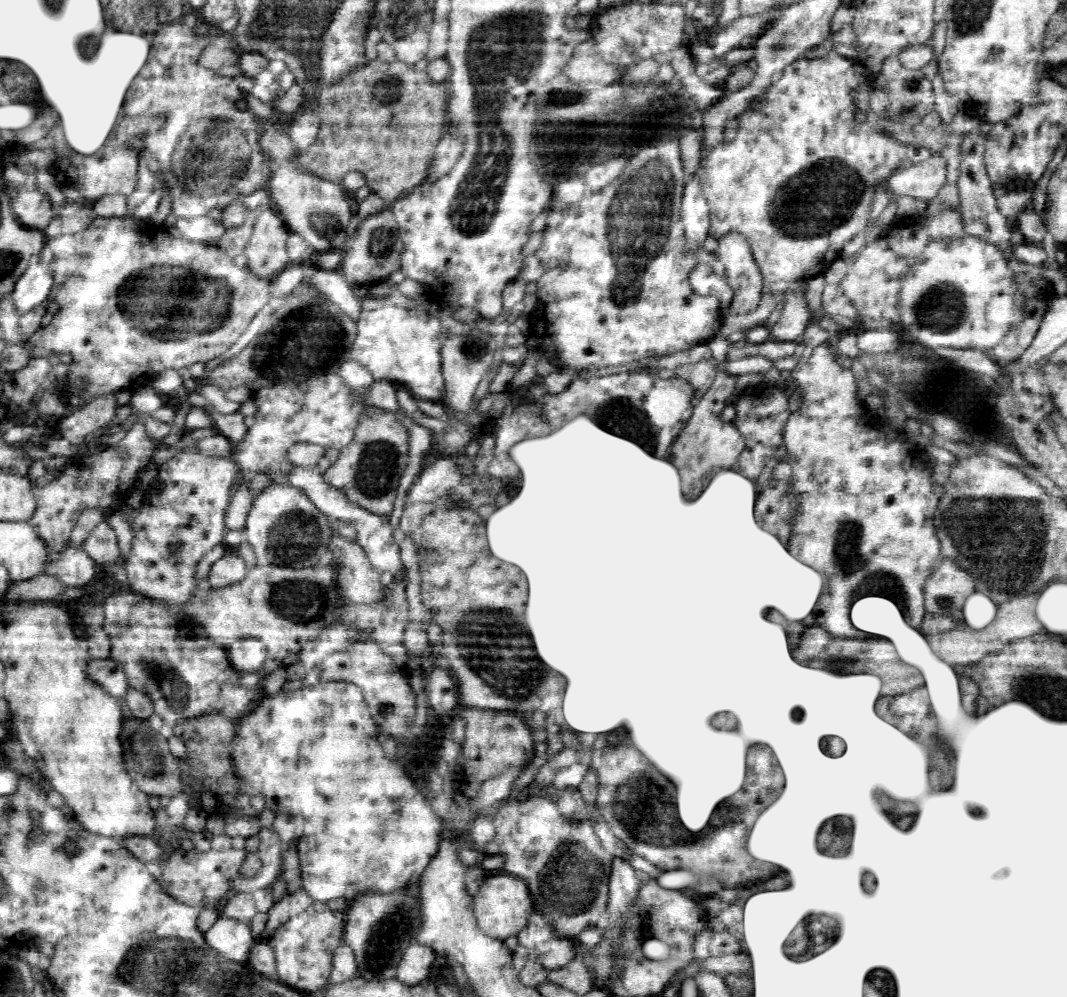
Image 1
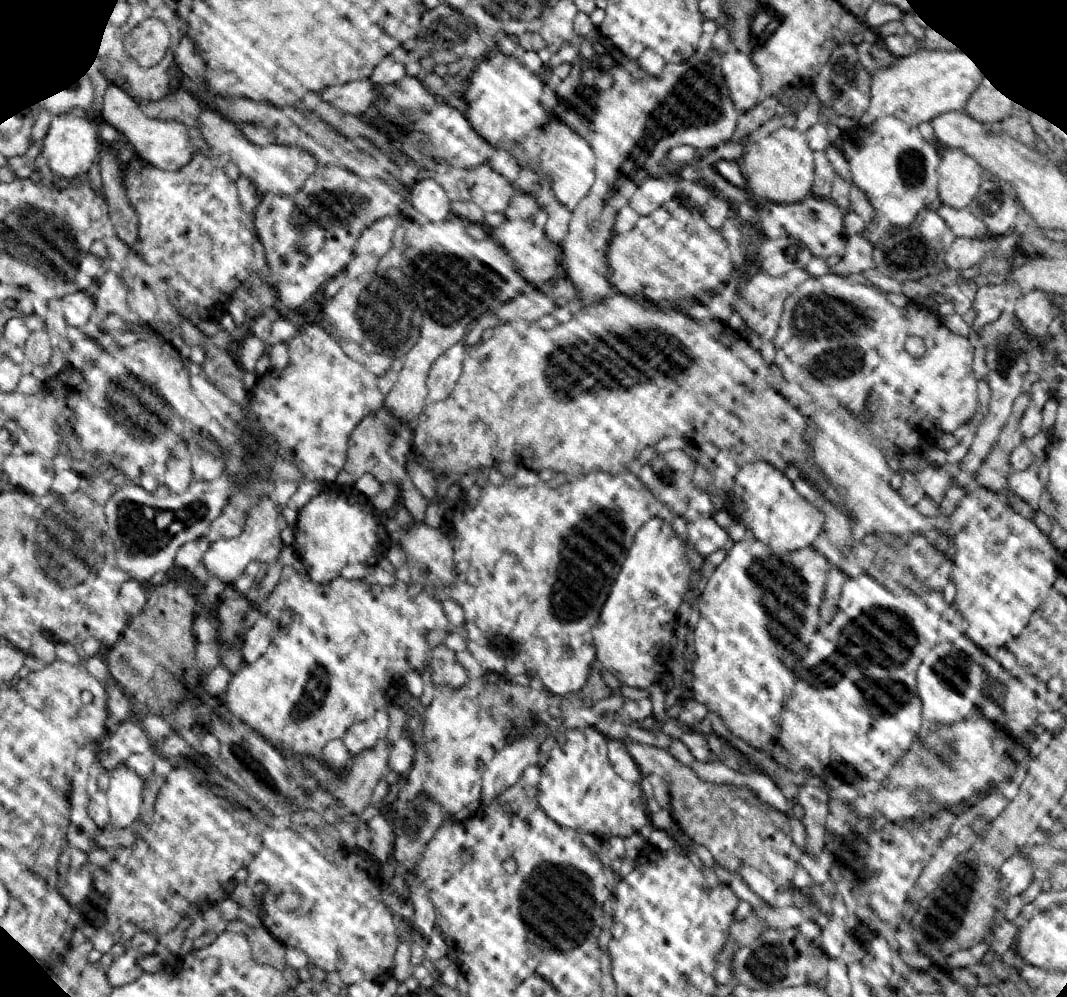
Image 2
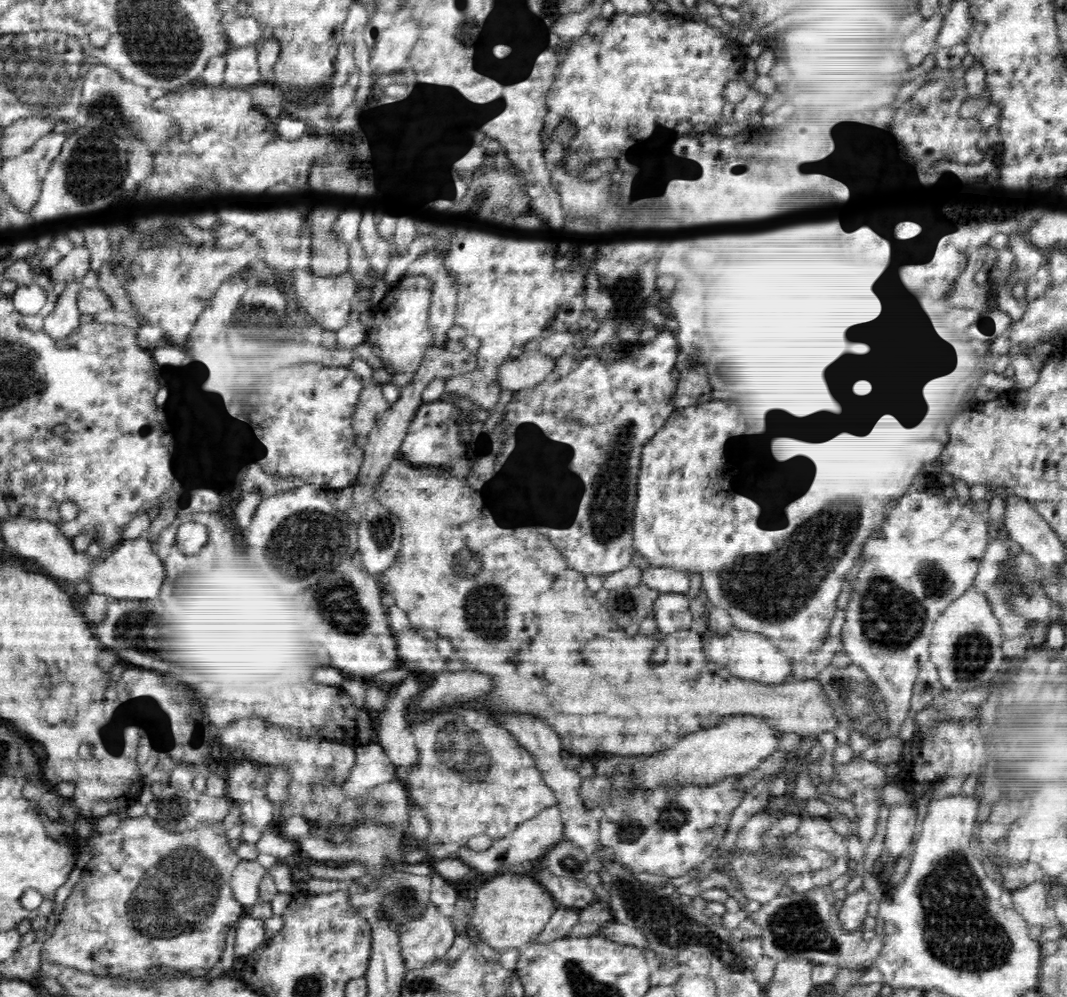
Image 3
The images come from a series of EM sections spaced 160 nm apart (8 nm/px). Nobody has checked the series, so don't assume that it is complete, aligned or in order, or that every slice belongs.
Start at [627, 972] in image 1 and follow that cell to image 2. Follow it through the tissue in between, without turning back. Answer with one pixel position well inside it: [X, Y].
[962, 223]

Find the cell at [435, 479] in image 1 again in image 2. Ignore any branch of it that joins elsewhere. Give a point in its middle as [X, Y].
[441, 377]

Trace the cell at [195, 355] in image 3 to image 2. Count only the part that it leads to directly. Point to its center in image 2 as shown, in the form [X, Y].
[177, 474]

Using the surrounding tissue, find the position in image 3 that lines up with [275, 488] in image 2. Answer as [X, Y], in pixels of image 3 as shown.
[328, 323]

